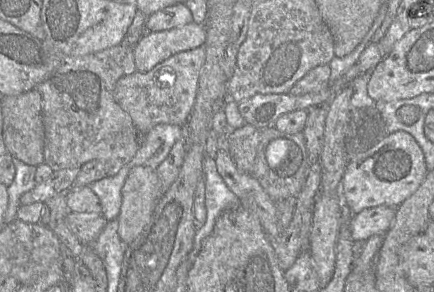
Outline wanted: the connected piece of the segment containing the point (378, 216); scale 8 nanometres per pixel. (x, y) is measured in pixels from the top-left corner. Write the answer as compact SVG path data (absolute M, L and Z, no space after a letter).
M379 206L353 215L349 227L354 242L366 241L373 235L385 235L393 224L396 209Z

